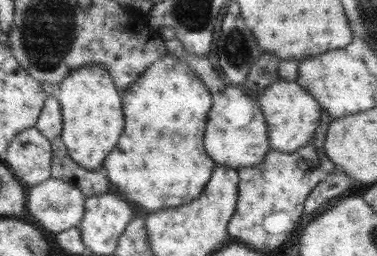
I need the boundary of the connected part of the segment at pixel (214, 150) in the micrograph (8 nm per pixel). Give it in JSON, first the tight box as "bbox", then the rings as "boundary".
{"bbox":[203,85,270,168],"boundary":[[[225,85],[224,89],[217,91],[214,102],[209,111],[203,143],[205,152],[216,164],[223,164],[229,168],[250,168],[264,161],[264,157],[270,150],[267,135],[267,123],[262,109],[255,95],[249,95],[238,85]]]}

